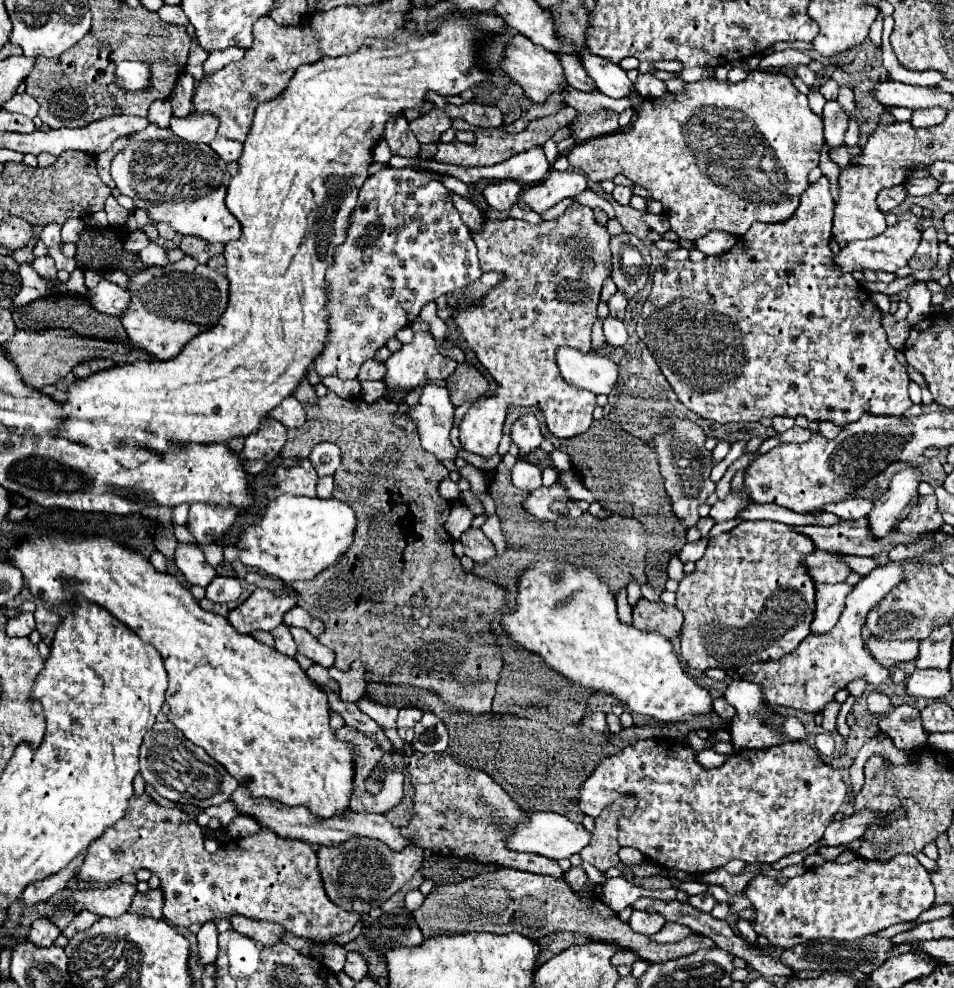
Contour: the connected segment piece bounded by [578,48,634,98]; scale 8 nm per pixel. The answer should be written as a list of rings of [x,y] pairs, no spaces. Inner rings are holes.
[[[582,48],[578,56],[580,56],[584,70],[594,80],[594,84],[600,92],[604,92],[610,98],[622,98],[632,92],[634,84],[628,80],[626,70],[622,70],[618,64],[608,62],[602,56],[588,52],[586,48]]]

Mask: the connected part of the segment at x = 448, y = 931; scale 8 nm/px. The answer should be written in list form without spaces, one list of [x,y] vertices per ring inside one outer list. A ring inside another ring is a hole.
[[[500,868],[496,872],[482,872],[474,878],[466,878],[454,884],[436,886],[424,900],[424,904],[412,912],[416,924],[420,926],[424,938],[434,936],[452,936],[464,932],[492,932],[492,934],[510,934],[518,932],[526,938],[544,938],[552,932],[570,930],[588,934],[592,940],[616,942],[620,948],[634,950],[642,960],[648,962],[666,962],[692,954],[692,950],[714,946],[708,936],[690,934],[674,944],[654,944],[644,934],[632,932],[630,924],[620,920],[600,898],[576,894],[564,878],[552,878],[544,874],[520,872],[512,868]]]

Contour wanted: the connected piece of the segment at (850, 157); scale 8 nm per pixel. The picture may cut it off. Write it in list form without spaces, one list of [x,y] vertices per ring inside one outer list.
[[[840,146],[840,148],[836,148],[836,150],[830,150],[830,156],[832,156],[832,160],[842,168],[842,170],[846,170],[846,168],[850,168],[852,166],[852,162],[860,156],[860,146]]]

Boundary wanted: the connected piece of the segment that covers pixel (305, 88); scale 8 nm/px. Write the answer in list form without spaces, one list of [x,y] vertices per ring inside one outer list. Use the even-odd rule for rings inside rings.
[[[454,14],[428,38],[412,38],[408,32],[400,34],[396,42],[388,42],[388,38],[368,38],[368,42],[350,56],[322,58],[322,62],[300,66],[284,94],[256,108],[244,152],[238,160],[240,170],[228,184],[226,208],[242,224],[242,236],[224,248],[230,300],[220,322],[216,328],[198,334],[172,360],[118,364],[72,384],[68,388],[68,400],[64,402],[64,414],[70,422],[58,430],[58,434],[104,450],[118,448],[124,466],[138,466],[146,462],[152,452],[132,434],[134,428],[146,428],[170,442],[200,444],[228,442],[234,436],[256,432],[266,420],[266,414],[294,392],[306,376],[308,364],[320,354],[326,342],[324,272],[332,264],[334,248],[344,242],[348,218],[368,178],[368,166],[374,162],[372,146],[382,138],[388,116],[422,106],[428,98],[428,90],[442,96],[458,96],[482,82],[486,76],[476,66],[476,42],[486,34],[502,32],[504,24],[504,18],[492,14],[478,14],[466,20]]]

